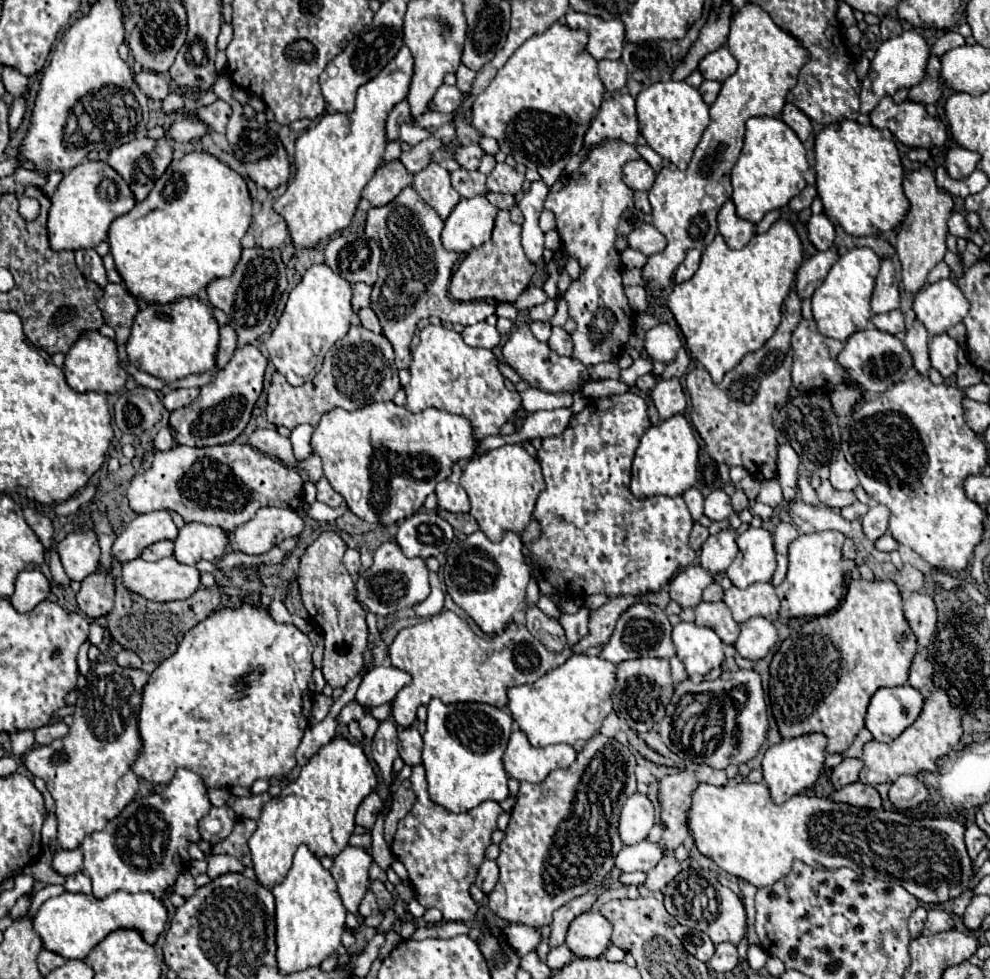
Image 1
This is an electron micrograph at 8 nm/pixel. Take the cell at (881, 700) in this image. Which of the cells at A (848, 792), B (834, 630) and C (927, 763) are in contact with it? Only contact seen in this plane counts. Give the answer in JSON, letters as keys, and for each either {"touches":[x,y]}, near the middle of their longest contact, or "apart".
{"A":"apart","B":{"touches":[873,695]},"C":{"touches":[906,728]}}

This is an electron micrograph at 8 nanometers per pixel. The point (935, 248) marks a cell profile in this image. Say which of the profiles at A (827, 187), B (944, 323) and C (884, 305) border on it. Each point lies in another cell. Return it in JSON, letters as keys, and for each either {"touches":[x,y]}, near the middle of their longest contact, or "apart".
{"A":{"touches":[906,199]},"B":{"touches":[920,288]},"C":{"touches":[898,268]}}

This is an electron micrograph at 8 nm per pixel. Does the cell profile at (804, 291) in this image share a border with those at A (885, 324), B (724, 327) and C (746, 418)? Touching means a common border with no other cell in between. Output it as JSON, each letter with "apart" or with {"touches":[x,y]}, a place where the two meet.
{"A":"apart","B":{"touches":[797,271]},"C":{"touches":[797,293]}}

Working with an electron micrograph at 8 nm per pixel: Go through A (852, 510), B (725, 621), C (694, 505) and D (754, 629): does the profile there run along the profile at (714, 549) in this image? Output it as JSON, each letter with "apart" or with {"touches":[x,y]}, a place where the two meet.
{"A":"apart","B":"apart","C":"apart","D":"apart"}

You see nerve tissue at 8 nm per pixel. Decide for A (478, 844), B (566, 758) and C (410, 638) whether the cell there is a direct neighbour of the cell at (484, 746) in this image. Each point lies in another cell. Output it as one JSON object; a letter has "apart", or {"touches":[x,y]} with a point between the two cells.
{"A":{"touches":[446,808]},"B":{"touches":[503,754]},"C":{"touches":[465,701]}}

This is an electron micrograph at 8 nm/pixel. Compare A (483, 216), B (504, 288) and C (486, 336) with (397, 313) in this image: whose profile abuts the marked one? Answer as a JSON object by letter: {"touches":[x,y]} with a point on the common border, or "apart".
{"A":{"touches":[443,244]},"B":{"touches":[466,300]},"C":{"touches":[475,323]}}

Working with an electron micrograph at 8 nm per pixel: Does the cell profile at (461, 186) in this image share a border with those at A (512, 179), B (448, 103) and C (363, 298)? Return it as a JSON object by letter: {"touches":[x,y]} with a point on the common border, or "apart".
{"A":{"touches":[485,184]},"B":"apart","C":"apart"}

